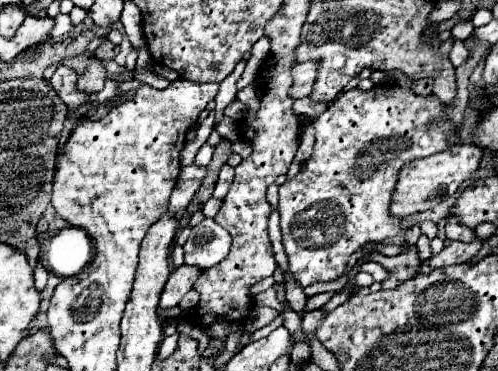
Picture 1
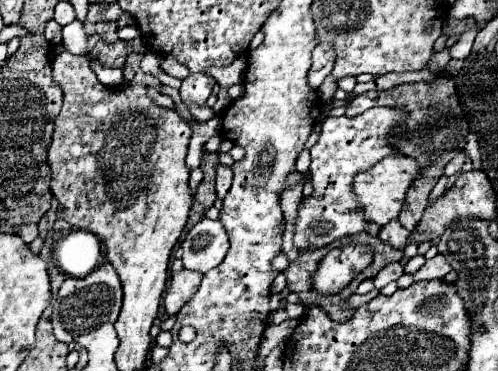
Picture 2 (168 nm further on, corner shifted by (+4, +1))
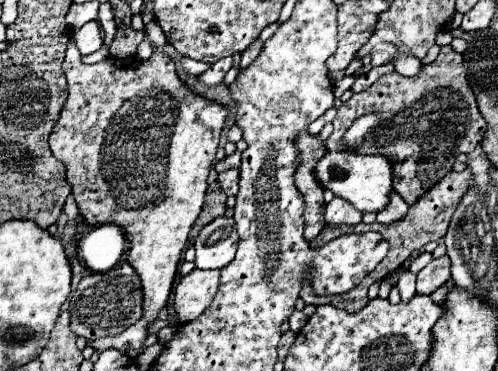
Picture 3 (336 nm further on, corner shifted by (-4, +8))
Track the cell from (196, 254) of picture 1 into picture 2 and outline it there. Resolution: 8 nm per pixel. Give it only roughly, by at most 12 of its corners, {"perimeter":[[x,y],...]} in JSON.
{"perimeter":[[202,219],[182,241],[186,269],[210,271],[228,251],[220,221]]}

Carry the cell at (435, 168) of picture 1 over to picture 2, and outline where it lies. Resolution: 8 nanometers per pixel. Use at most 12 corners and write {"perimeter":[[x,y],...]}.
{"perimeter":[[390,155],[356,175],[354,193],[376,225],[398,219],[422,167]]}

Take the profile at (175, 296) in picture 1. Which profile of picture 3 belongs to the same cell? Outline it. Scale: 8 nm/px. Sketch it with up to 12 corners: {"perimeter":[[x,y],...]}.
{"perimeter":[[194,268],[174,290],[178,322],[200,316],[216,296],[218,270]]}

